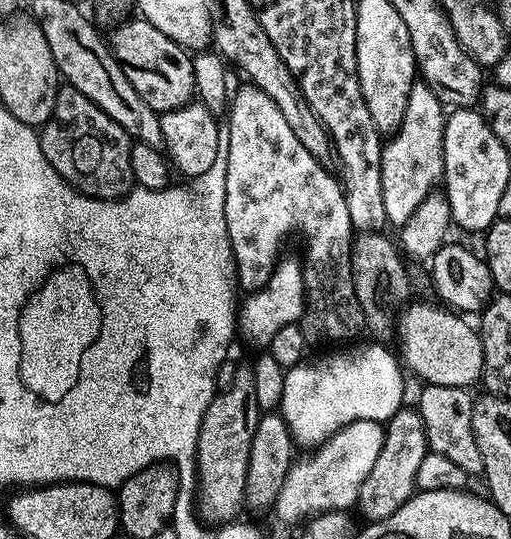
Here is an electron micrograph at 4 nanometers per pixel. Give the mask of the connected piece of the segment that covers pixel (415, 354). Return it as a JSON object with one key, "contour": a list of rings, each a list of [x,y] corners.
{"contour":[[[413,303],[398,317],[397,343],[401,346],[400,362],[408,370],[410,367],[419,378],[425,379],[421,381],[426,384],[472,388],[472,383],[483,375],[485,366],[481,336],[461,320],[464,318],[458,312],[433,303]]]}

